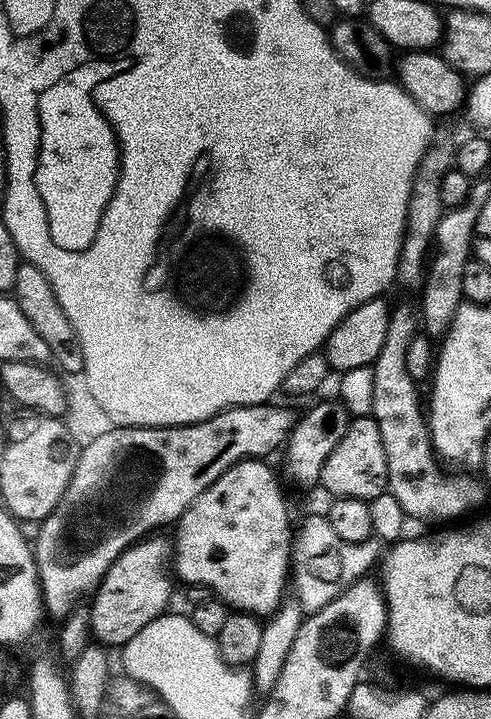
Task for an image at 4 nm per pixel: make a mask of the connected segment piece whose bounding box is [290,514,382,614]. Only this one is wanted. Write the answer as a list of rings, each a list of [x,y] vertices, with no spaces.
[[[327,515],[308,516],[300,530],[298,528],[295,531],[292,543],[290,578],[294,583],[294,598],[305,613],[322,610],[322,606],[326,606],[326,602],[334,602],[342,590],[346,590],[356,580],[365,579],[372,563],[374,566],[381,556],[381,541],[373,538],[357,544],[342,542],[342,538],[338,538],[338,533],[330,526]]]

